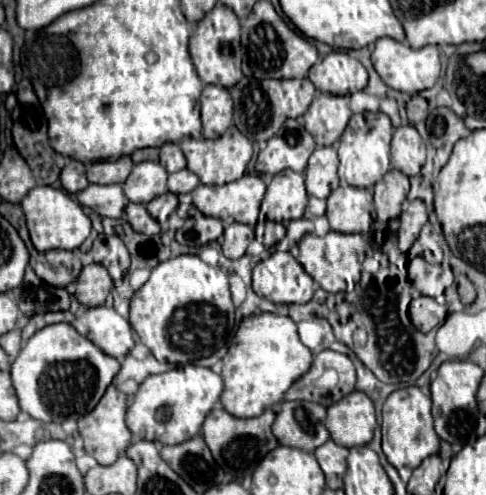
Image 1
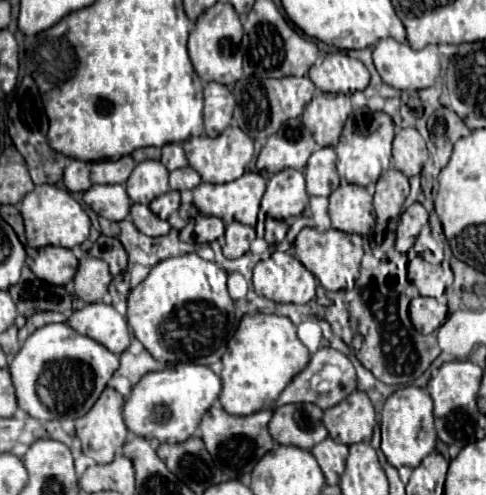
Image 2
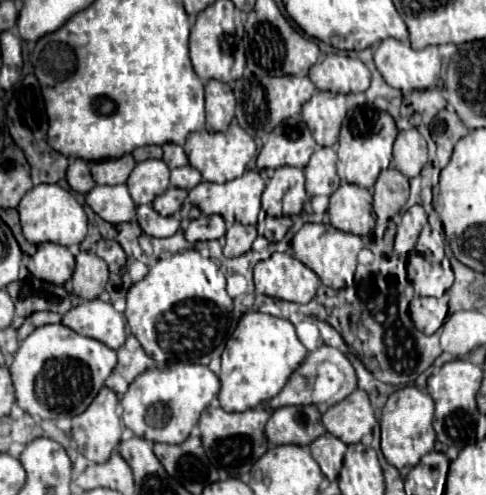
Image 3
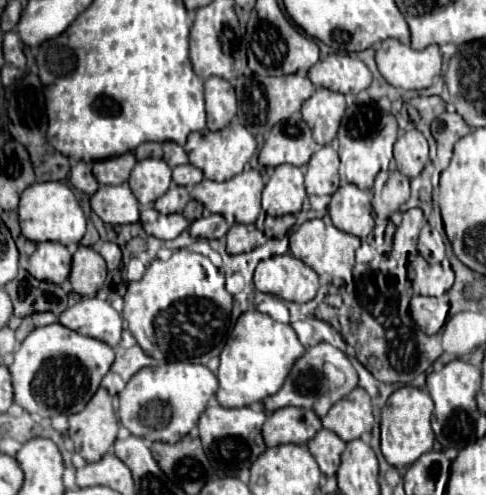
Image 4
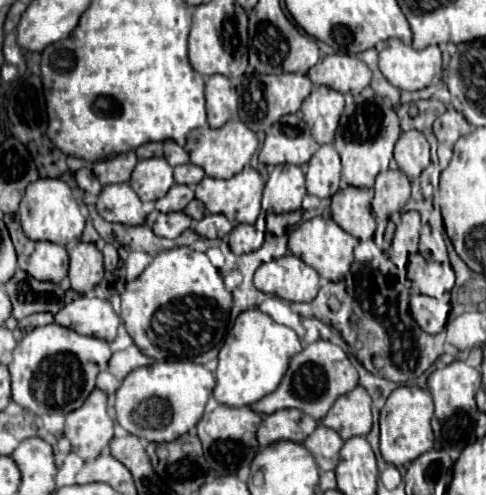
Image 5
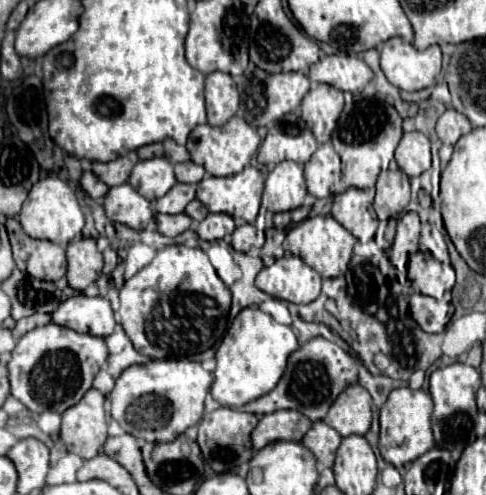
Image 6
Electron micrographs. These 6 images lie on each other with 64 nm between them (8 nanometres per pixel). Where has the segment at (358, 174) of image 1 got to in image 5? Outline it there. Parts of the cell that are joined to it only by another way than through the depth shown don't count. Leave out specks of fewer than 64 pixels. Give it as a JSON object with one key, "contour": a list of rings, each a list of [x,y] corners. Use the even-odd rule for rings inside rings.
{"contour":[[[348,102],[336,130],[336,150],[342,158],[342,180],[356,188],[372,188],[376,174],[382,170],[382,156],[392,158],[392,148],[400,136],[396,112],[378,102]]]}

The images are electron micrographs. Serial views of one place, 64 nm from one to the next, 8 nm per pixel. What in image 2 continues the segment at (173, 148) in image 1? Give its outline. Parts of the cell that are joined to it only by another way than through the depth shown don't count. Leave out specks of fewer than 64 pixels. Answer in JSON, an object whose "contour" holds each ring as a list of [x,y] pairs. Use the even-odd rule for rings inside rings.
{"contour":[[[166,144],[166,146],[162,146],[162,158],[160,158],[160,162],[168,170],[176,170],[176,168],[188,166],[186,154],[184,154],[184,150],[182,150],[180,144]]]}

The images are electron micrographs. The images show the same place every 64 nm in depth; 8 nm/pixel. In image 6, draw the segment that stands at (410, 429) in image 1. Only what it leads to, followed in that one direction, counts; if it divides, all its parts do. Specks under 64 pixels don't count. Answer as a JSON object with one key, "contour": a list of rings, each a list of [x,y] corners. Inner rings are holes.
{"contour":[[[396,388],[390,392],[386,404],[380,408],[380,446],[378,446],[382,458],[388,464],[402,468],[434,446],[432,428],[430,428],[432,406],[434,406],[432,396],[424,390]]]}

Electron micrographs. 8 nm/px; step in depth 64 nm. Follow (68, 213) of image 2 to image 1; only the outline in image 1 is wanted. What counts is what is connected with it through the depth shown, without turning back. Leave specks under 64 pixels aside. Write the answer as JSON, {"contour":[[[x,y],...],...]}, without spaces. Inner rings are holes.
{"contour":[[[36,186],[22,200],[22,210],[26,214],[26,224],[30,230],[32,244],[38,252],[46,250],[76,250],[90,236],[92,224],[84,214],[82,206],[70,198],[68,192],[52,186]]]}

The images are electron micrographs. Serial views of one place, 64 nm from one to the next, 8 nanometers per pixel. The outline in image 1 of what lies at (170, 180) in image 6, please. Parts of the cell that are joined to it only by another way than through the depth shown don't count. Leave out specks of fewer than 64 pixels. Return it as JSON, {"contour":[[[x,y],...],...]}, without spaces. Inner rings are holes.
{"contour":[[[140,162],[124,182],[124,194],[130,202],[148,204],[152,198],[168,192],[166,178],[168,172],[160,162]]]}

